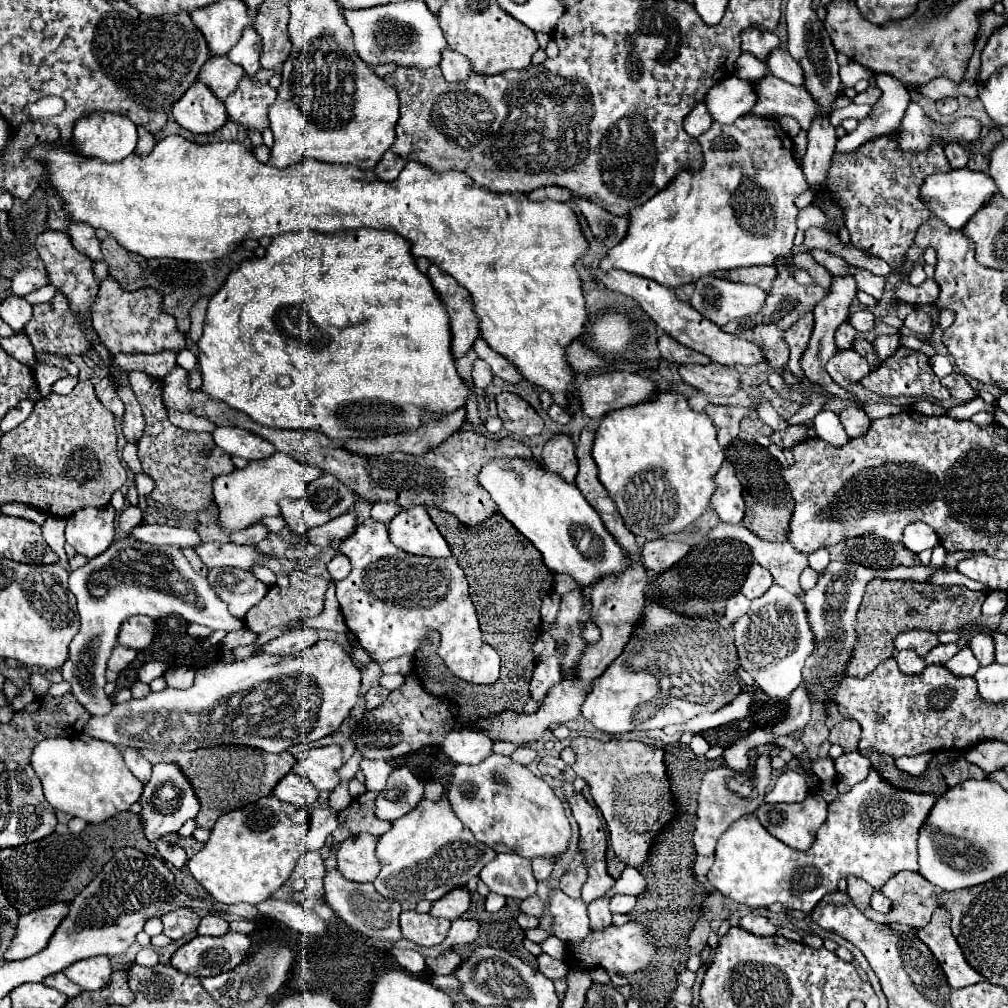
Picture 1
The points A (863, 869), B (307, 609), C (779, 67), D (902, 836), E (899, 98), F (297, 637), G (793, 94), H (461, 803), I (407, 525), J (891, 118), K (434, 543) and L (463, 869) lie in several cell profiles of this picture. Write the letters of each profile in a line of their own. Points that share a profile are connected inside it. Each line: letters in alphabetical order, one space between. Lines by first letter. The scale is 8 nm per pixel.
A D
B
C
E J
F
G
H
I K
L

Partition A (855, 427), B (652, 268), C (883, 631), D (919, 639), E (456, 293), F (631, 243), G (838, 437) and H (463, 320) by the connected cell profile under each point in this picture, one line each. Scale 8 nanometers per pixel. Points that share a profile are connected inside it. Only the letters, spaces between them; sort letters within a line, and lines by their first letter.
A
B F
C
D
E H
G

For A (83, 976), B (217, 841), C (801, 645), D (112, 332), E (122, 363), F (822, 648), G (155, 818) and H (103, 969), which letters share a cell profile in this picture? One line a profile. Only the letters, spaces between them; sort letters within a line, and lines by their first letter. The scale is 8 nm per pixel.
A H
B
C
D
E
F
G

